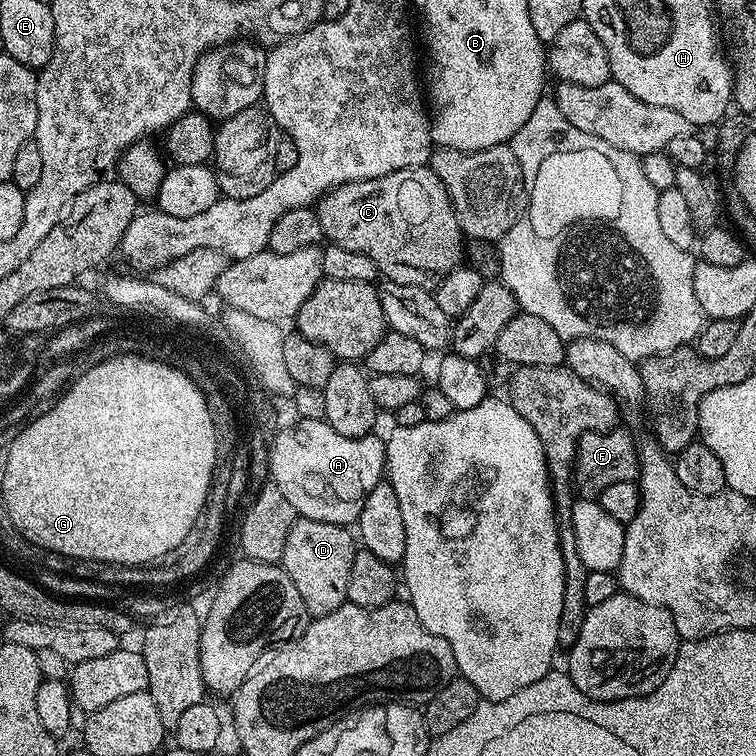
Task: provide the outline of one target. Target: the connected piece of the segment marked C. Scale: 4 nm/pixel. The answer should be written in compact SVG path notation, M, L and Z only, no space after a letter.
M430 166L407 168L378 178L343 184L324 193L314 211L321 233L331 243L351 252L366 254L384 280L392 280L396 284L419 284L432 290L442 277L450 274L450 270L461 267L466 237L460 229L444 183Z

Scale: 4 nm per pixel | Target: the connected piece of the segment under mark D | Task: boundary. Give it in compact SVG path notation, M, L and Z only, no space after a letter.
M300 518L293 524L290 534L286 534L282 567L294 582L294 586L298 586L298 594L309 617L325 616L345 607L350 566L358 551L353 533L351 536L348 532L351 531L342 524L314 522Z

